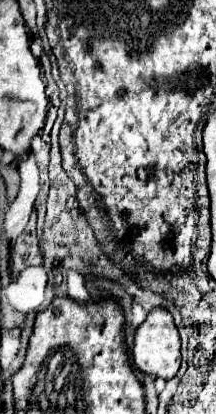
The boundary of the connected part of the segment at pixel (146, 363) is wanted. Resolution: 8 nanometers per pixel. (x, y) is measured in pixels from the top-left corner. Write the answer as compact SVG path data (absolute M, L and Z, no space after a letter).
M155 309L147 315L147 319L137 327L135 331L135 341L133 341L133 363L135 367L153 377L161 377L165 381L173 379L179 371L181 365L181 341L179 341L179 331L173 323L171 313L165 309Z

